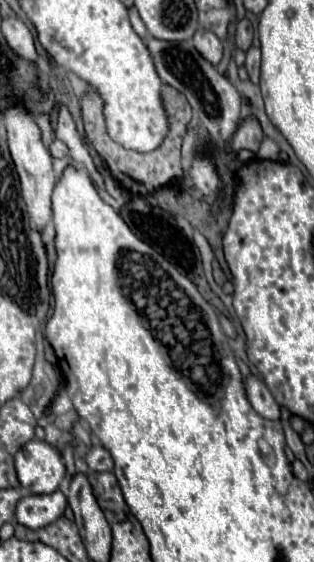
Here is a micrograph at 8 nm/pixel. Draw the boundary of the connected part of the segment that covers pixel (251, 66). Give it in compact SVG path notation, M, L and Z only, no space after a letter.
M251 46L247 50L247 60L245 60L245 70L249 74L249 80L253 84L259 84L259 70L261 70L261 52L259 48Z

